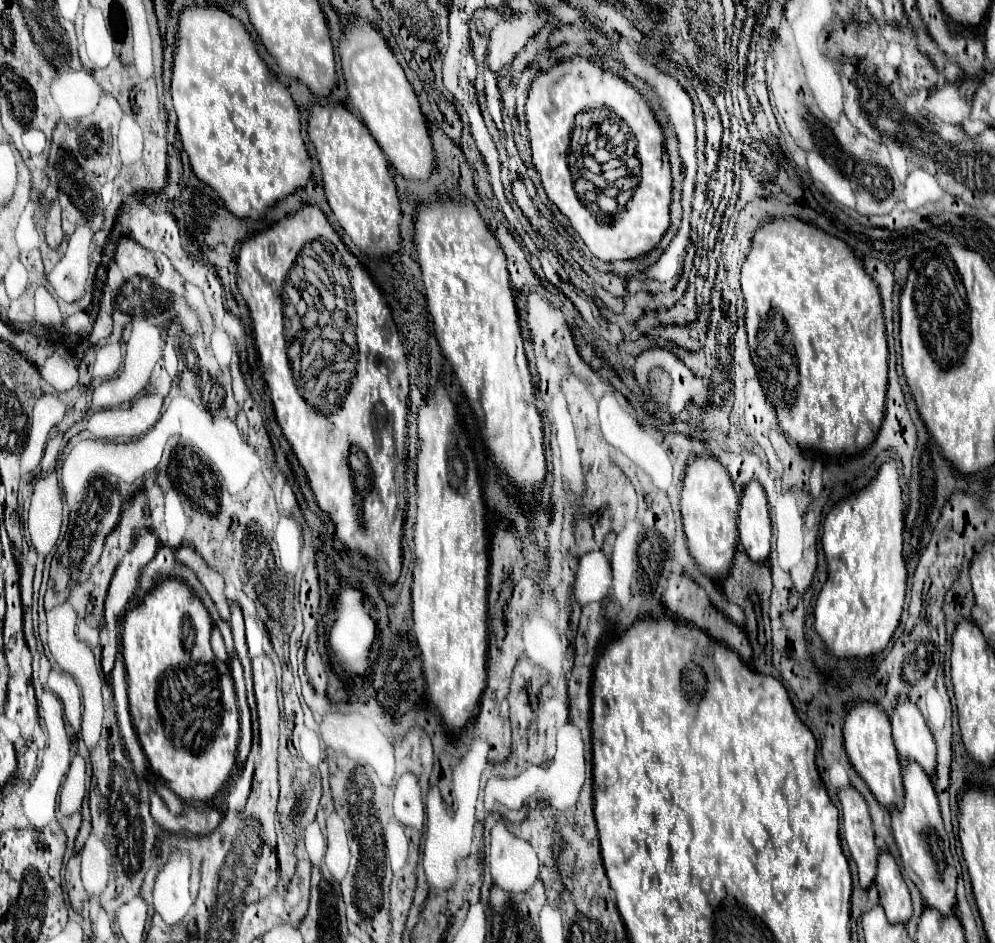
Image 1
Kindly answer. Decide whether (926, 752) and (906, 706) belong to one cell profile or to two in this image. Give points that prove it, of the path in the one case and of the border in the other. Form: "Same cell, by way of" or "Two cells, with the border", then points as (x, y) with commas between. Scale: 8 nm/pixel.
Same cell, by way of (915, 742)

